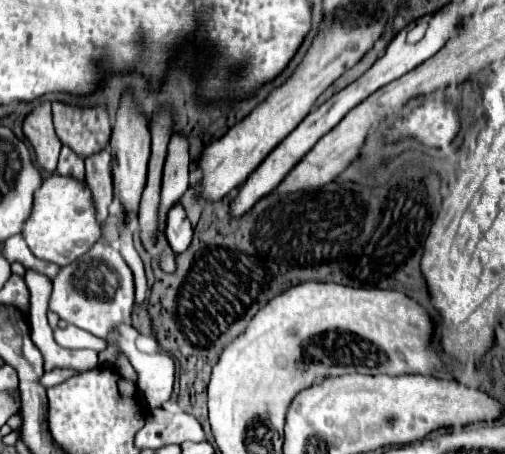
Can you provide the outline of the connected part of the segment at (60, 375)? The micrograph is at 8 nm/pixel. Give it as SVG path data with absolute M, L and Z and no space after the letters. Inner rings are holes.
M54 369L54 371L44 373L44 377L40 379L40 383L42 383L44 387L52 387L52 385L64 383L66 379L70 379L70 377L78 375L78 373L80 373L80 371L76 371L76 369Z

